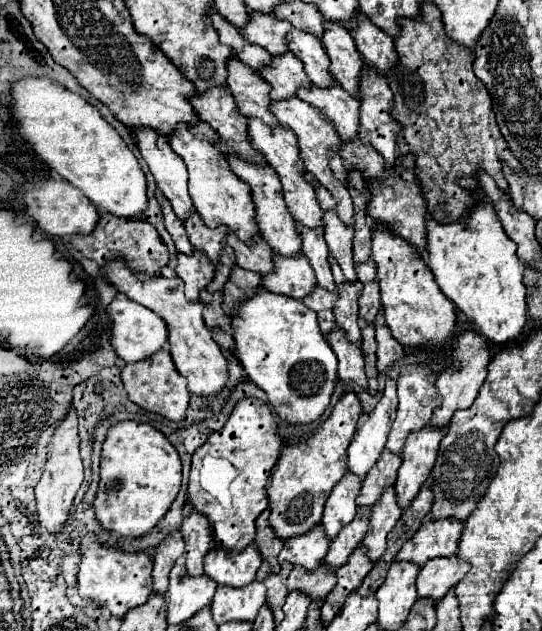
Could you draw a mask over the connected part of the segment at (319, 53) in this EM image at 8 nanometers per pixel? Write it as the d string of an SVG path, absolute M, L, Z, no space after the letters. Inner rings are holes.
M292 28L288 32L288 48L294 56L298 56L304 62L304 70L312 84L324 88L334 80L328 72L328 56L318 38L312 38L312 34L304 34L304 30Z

